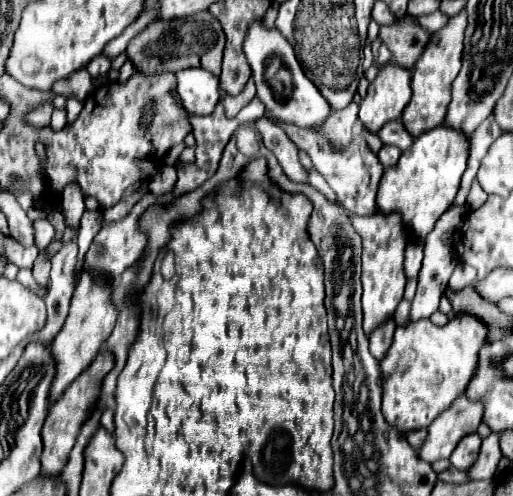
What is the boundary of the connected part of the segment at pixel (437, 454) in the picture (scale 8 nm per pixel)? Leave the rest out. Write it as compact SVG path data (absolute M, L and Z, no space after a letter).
M460 395L452 403L452 407L448 407L448 411L438 415L430 423L428 437L422 449L418 451L420 457L424 457L428 463L450 457L460 439L478 429L482 417L484 417L484 403L470 401L466 395Z

